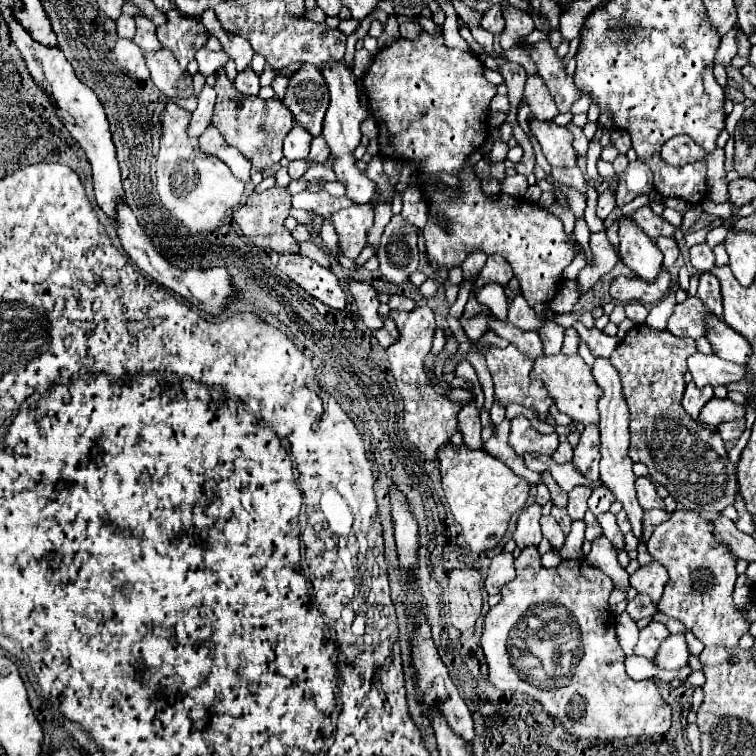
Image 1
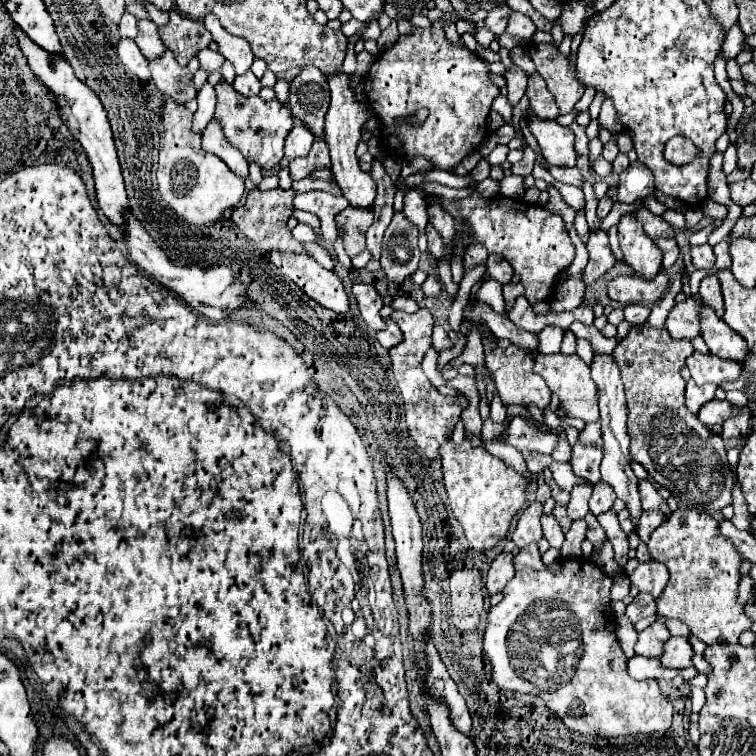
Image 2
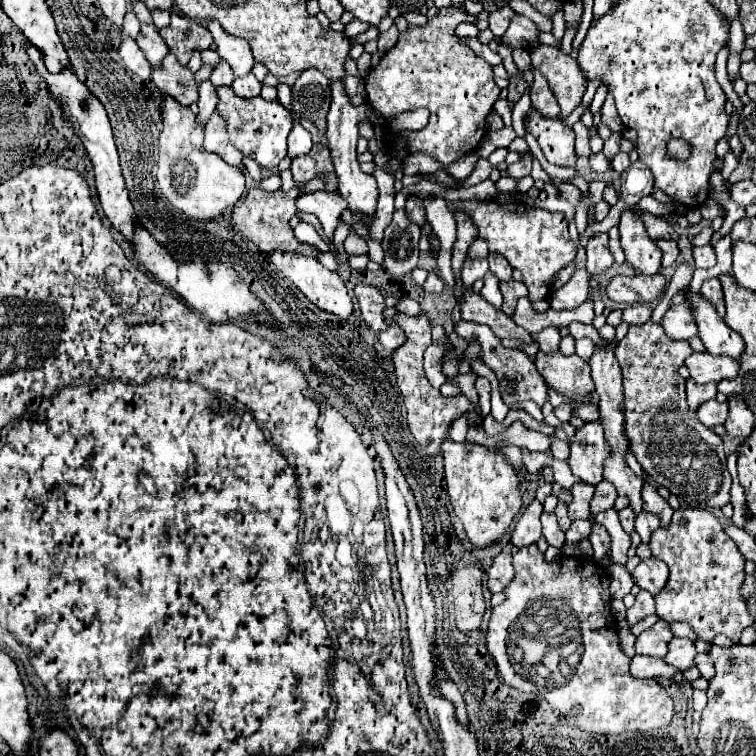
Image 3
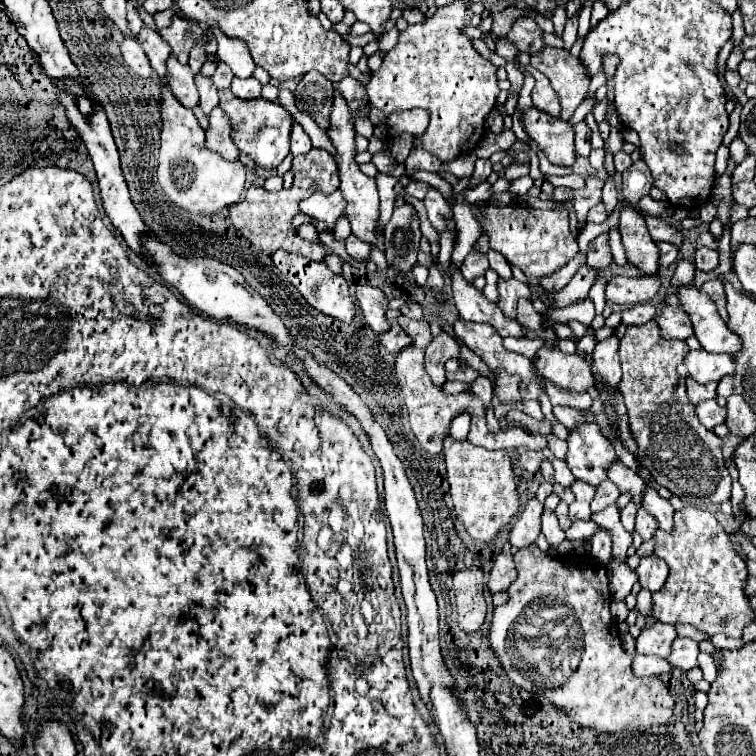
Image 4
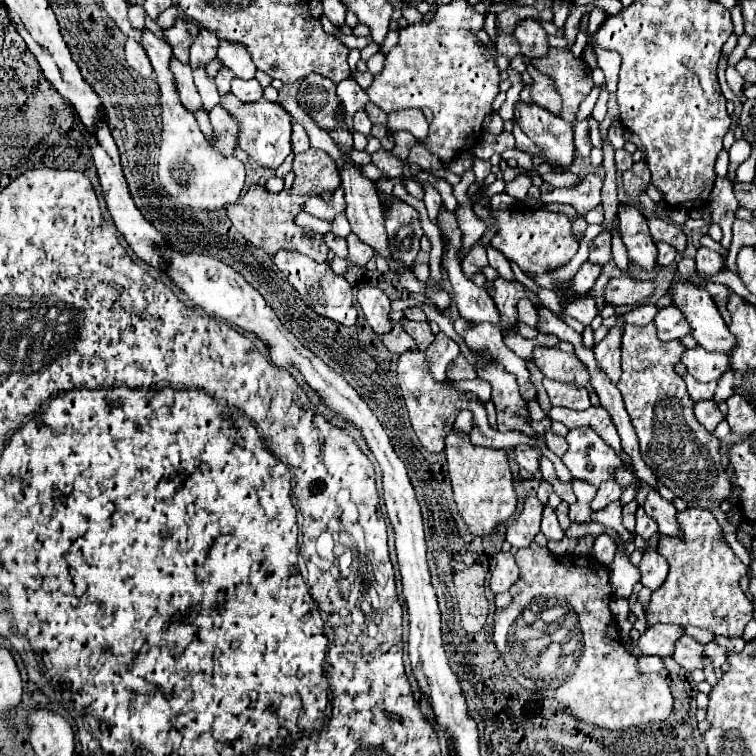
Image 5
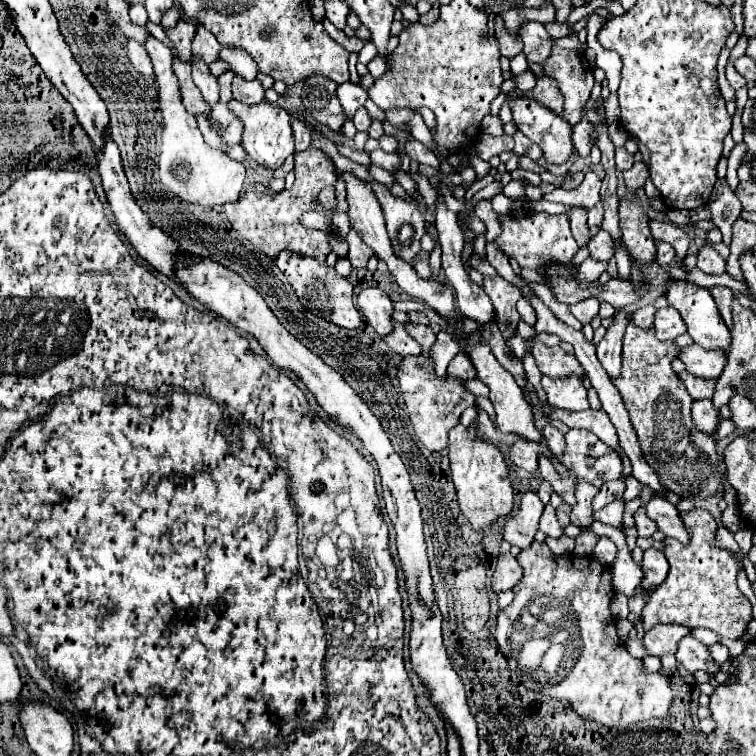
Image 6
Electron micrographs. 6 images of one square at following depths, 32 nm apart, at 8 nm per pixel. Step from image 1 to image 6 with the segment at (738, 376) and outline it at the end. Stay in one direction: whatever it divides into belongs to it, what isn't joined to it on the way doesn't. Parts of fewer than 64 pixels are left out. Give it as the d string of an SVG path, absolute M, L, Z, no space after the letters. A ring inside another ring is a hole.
M698 344L682 348L680 360L686 364L686 370L704 380L718 380L728 358L722 350L704 350Z

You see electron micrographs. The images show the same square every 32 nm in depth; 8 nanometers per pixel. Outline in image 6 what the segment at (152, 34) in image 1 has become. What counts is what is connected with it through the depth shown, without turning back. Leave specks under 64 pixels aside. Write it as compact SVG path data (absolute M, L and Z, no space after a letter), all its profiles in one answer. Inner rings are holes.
M152 34L144 42L156 72L156 82L160 86L160 110L164 116L164 132L162 132L162 148L160 148L160 180L170 192L186 204L196 204L204 208L222 206L228 202L236 202L244 184L244 164L232 160L222 154L222 150L214 150L204 142L202 132L198 130L198 122L192 114L188 114L182 106L178 80L172 72L172 50L156 40Z

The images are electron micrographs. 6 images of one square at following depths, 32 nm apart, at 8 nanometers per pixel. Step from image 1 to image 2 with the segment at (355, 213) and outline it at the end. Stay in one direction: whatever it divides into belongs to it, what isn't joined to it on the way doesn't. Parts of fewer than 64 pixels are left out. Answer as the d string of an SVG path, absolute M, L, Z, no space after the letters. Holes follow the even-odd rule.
M350 206L336 216L336 226L338 230L342 230L346 254L354 258L366 248L366 230L372 226L372 210L360 210Z

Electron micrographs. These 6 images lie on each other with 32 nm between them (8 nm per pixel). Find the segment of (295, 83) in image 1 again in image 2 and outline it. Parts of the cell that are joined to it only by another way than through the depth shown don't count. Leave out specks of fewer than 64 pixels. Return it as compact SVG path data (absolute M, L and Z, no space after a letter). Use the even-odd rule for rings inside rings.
M304 66L304 70L300 70L300 74L290 82L286 106L314 136L322 136L328 102L326 76L314 66Z

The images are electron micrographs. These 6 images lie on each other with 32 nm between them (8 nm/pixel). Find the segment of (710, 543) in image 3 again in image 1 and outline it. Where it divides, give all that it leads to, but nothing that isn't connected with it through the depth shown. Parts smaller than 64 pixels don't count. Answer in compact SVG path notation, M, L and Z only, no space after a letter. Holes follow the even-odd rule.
M676 510L670 520L656 526L646 546L670 576L658 606L666 616L686 624L704 646L738 646L742 634L748 632L748 624L732 602L732 590L738 578L734 570L736 556L718 544L710 530L708 520L686 510Z

